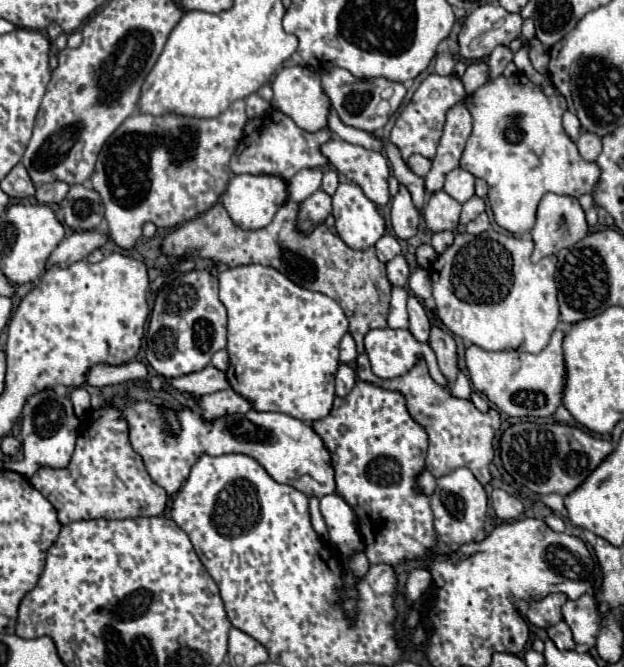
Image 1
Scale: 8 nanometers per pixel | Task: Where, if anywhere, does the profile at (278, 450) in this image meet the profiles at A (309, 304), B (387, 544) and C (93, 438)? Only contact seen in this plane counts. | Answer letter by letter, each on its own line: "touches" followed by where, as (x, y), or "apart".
A: touches (282, 413)
B: touches (327, 454)
C: touches (140, 456)

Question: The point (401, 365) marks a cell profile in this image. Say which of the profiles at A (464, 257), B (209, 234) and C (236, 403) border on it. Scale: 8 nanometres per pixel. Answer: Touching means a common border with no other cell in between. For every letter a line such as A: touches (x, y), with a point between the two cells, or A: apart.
A: apart
B: touches (366, 333)
C: apart

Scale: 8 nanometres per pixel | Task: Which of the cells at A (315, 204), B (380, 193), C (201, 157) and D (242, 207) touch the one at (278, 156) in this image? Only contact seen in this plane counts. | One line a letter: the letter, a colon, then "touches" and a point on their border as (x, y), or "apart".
A: apart
B: touches (323, 153)
C: touches (237, 149)
D: touches (260, 173)

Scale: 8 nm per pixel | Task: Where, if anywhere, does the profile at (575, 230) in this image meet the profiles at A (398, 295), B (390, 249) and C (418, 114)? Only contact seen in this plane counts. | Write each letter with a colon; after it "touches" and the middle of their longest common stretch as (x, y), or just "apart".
A: apart
B: apart
C: apart

